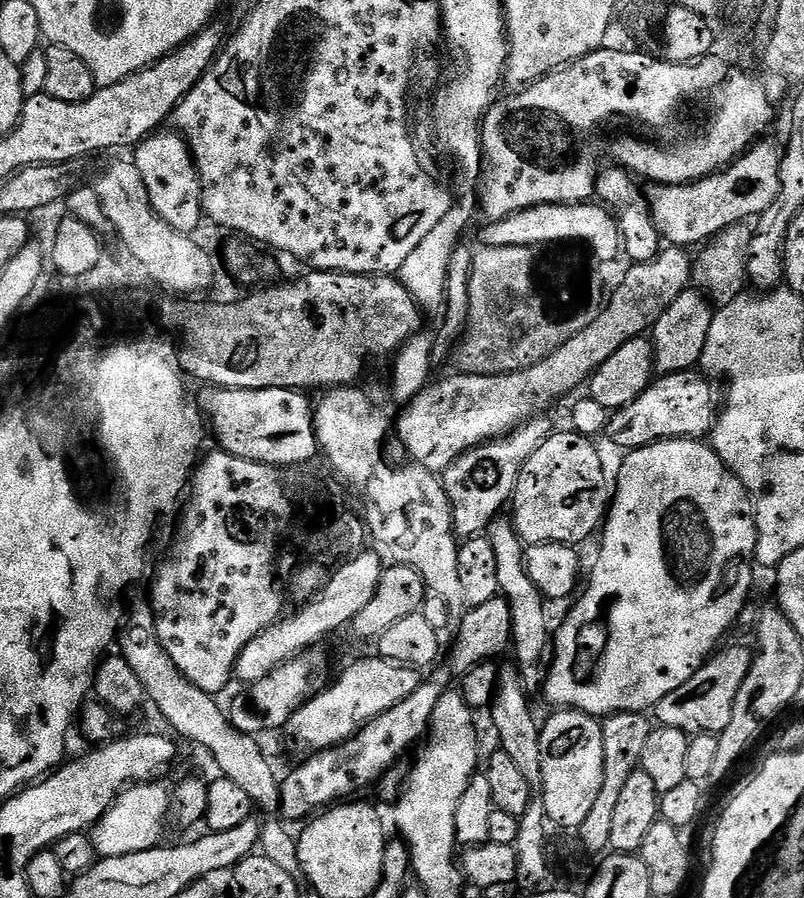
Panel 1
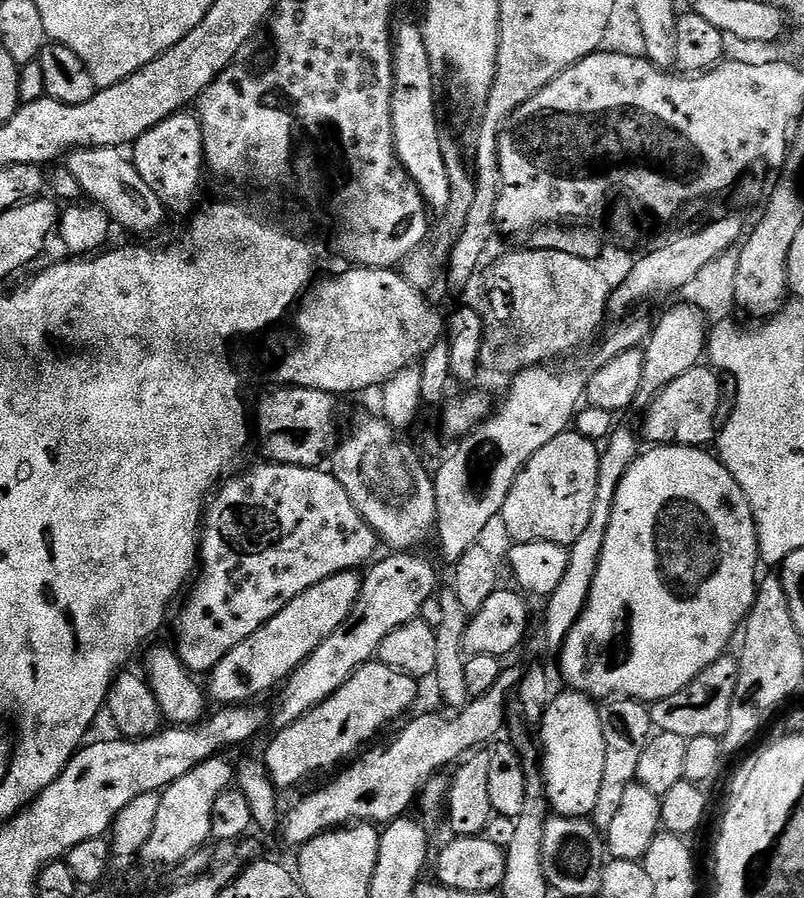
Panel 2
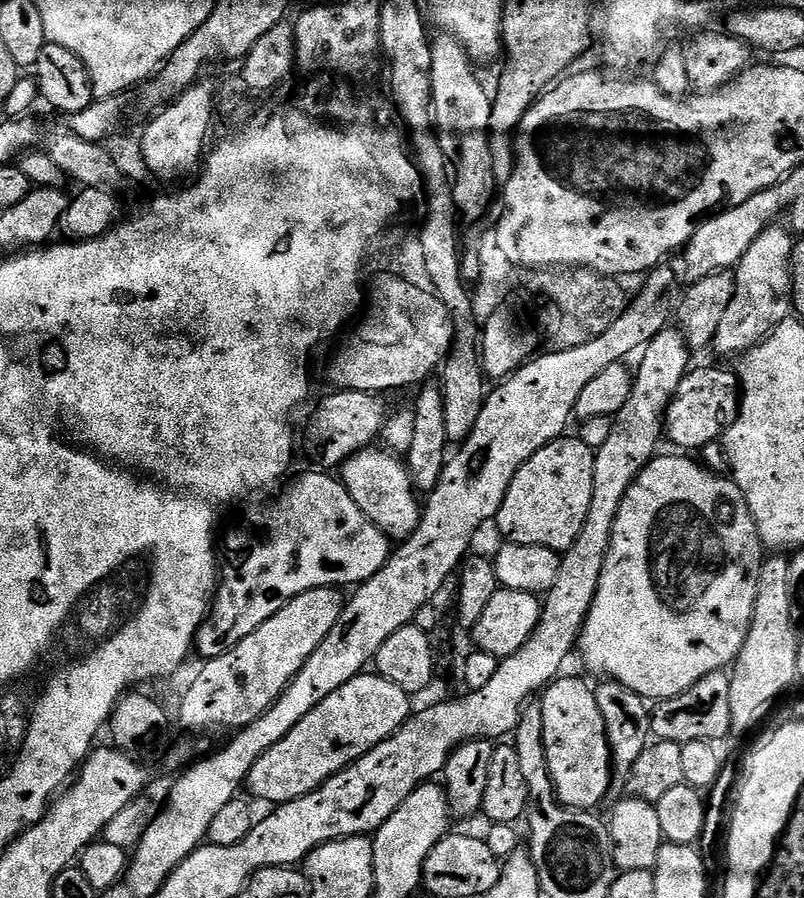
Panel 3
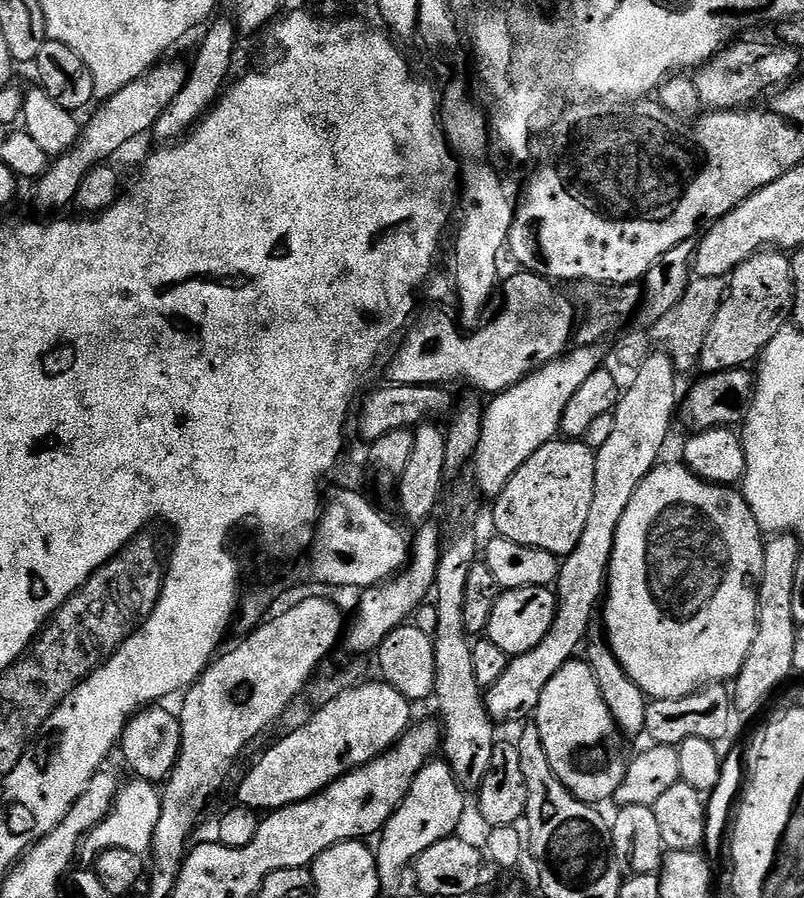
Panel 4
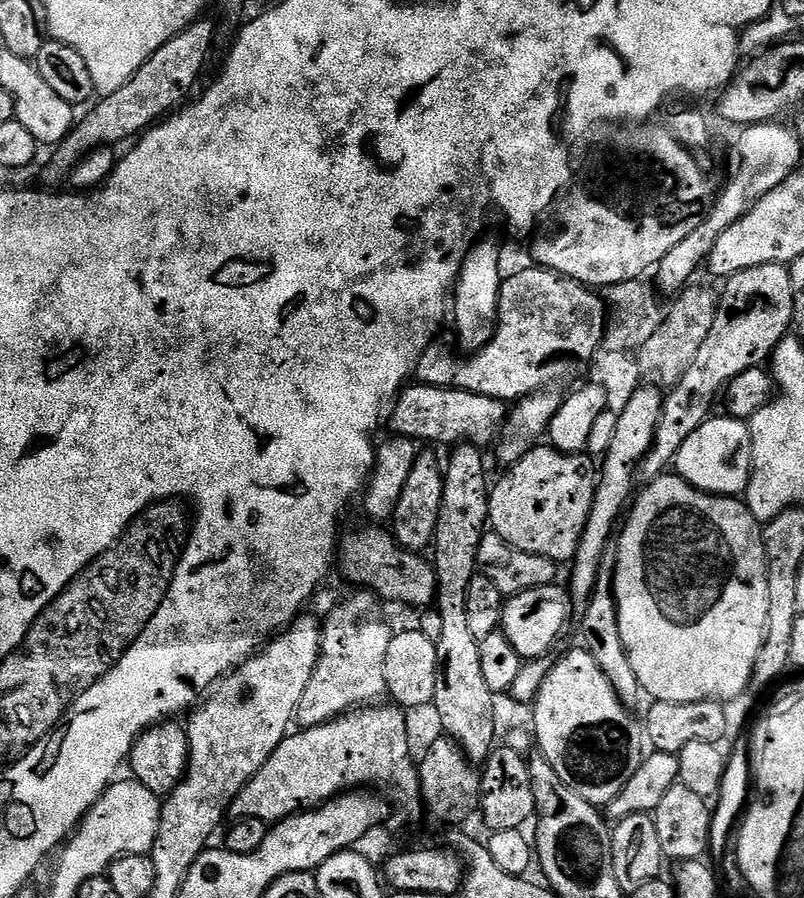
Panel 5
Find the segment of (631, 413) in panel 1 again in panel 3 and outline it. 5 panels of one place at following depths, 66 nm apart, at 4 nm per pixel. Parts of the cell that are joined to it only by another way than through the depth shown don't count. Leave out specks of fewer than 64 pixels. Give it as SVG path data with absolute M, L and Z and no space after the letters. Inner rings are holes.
M693 367L682 378L682 382L678 382L678 390L674 394L674 398L668 407L668 415L666 417L666 436L677 444L677 449L692 450L695 448L701 450L708 444L715 444L728 431L730 425L738 418L740 413L740 397L742 389L740 387L740 377L735 371L727 372L724 368L696 368Z

